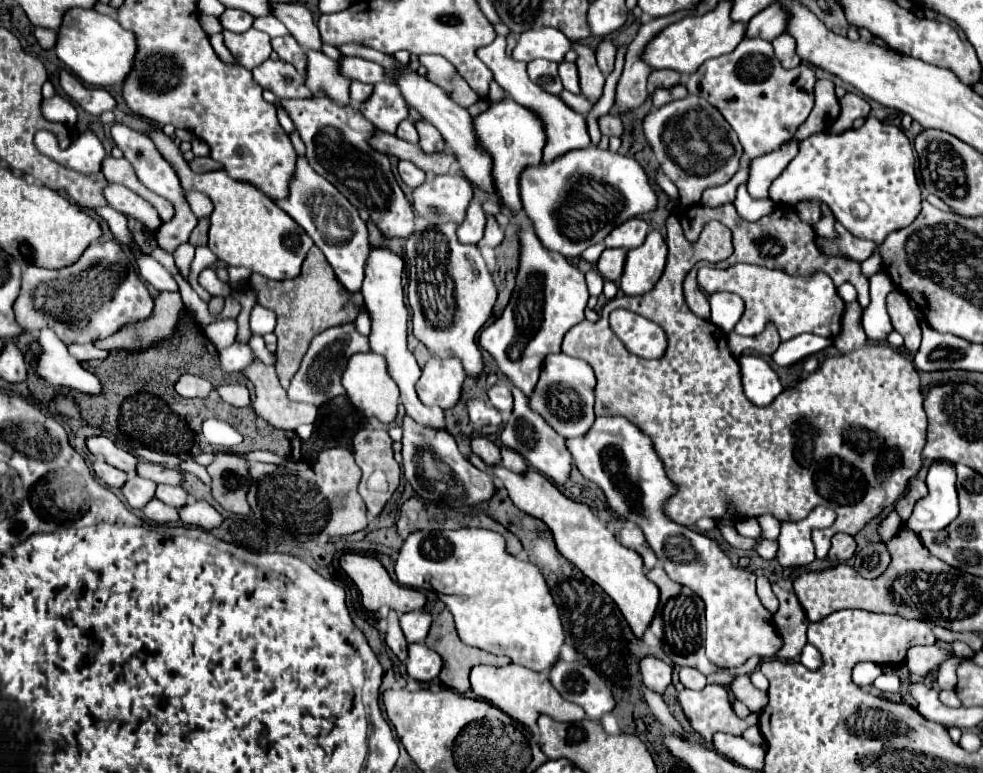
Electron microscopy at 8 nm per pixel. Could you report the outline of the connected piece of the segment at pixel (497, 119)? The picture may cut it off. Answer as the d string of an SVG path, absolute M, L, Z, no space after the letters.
M506 97L498 103L492 103L490 109L486 109L482 115L474 119L476 135L480 145L492 155L494 159L494 183L498 185L498 193L502 197L502 203L512 211L518 213L522 209L520 205L520 175L530 165L540 165L542 161L542 149L546 145L546 127L544 121L532 111L518 105L514 99Z

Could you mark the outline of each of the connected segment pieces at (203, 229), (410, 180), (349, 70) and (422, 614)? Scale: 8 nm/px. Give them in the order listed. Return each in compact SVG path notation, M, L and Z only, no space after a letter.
M198 219L198 225L194 227L194 231L190 233L190 243L196 245L206 245L208 241L208 219Z
M404 159L398 161L398 173L400 173L400 179L408 187L412 187L412 189L418 187L418 185L422 185L422 181L426 179L426 175L424 175L422 169L418 169L412 161L404 161Z
M344 57L342 73L348 79L358 79L358 81L368 83L368 85L376 85L376 83L386 81L384 69L378 63L372 63L372 61L366 61L366 59L358 59L358 57L356 59L354 57Z
M422 609L404 613L400 617L400 627L402 627L408 643L422 643L426 639L430 623L432 623L432 615Z

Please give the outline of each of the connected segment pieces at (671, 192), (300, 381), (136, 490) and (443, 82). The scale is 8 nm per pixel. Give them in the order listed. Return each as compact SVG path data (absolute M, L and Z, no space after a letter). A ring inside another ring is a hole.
M658 171L658 175L656 175L656 181L658 181L658 185L664 189L664 193L668 195L668 197L672 197L672 199L678 199L678 189L676 189L676 185L664 175L664 173L660 173Z
M346 323L346 325L338 325L330 329L330 339L312 339L308 353L304 355L304 361L298 369L298 373L292 377L290 387L288 387L288 397L292 401L304 401L304 403L312 403L312 405L322 405L338 395L344 395L344 389L340 385L340 377L346 369L346 361L360 351L370 351L366 345L366 337L360 335L354 327L354 323ZM322 349L326 349L328 353L322 353Z
M134 475L134 477L128 477L128 481L124 483L122 495L126 497L132 509L142 509L150 499L154 499L154 489L156 489L154 481Z
M422 55L420 57L420 65L424 65L428 69L426 79L432 81L434 85L438 85L452 101L456 101L458 105L462 105L464 109L468 109L470 105L478 103L478 101L486 101L492 103L490 97L482 97L478 95L464 79L462 75L458 75L456 67L446 61L444 57L438 55Z

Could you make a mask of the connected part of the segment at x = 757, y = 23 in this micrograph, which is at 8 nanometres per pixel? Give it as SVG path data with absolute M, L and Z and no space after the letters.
M770 5L758 15L754 15L746 25L746 37L760 37L764 41L772 41L782 35L786 29L788 15L778 5Z

